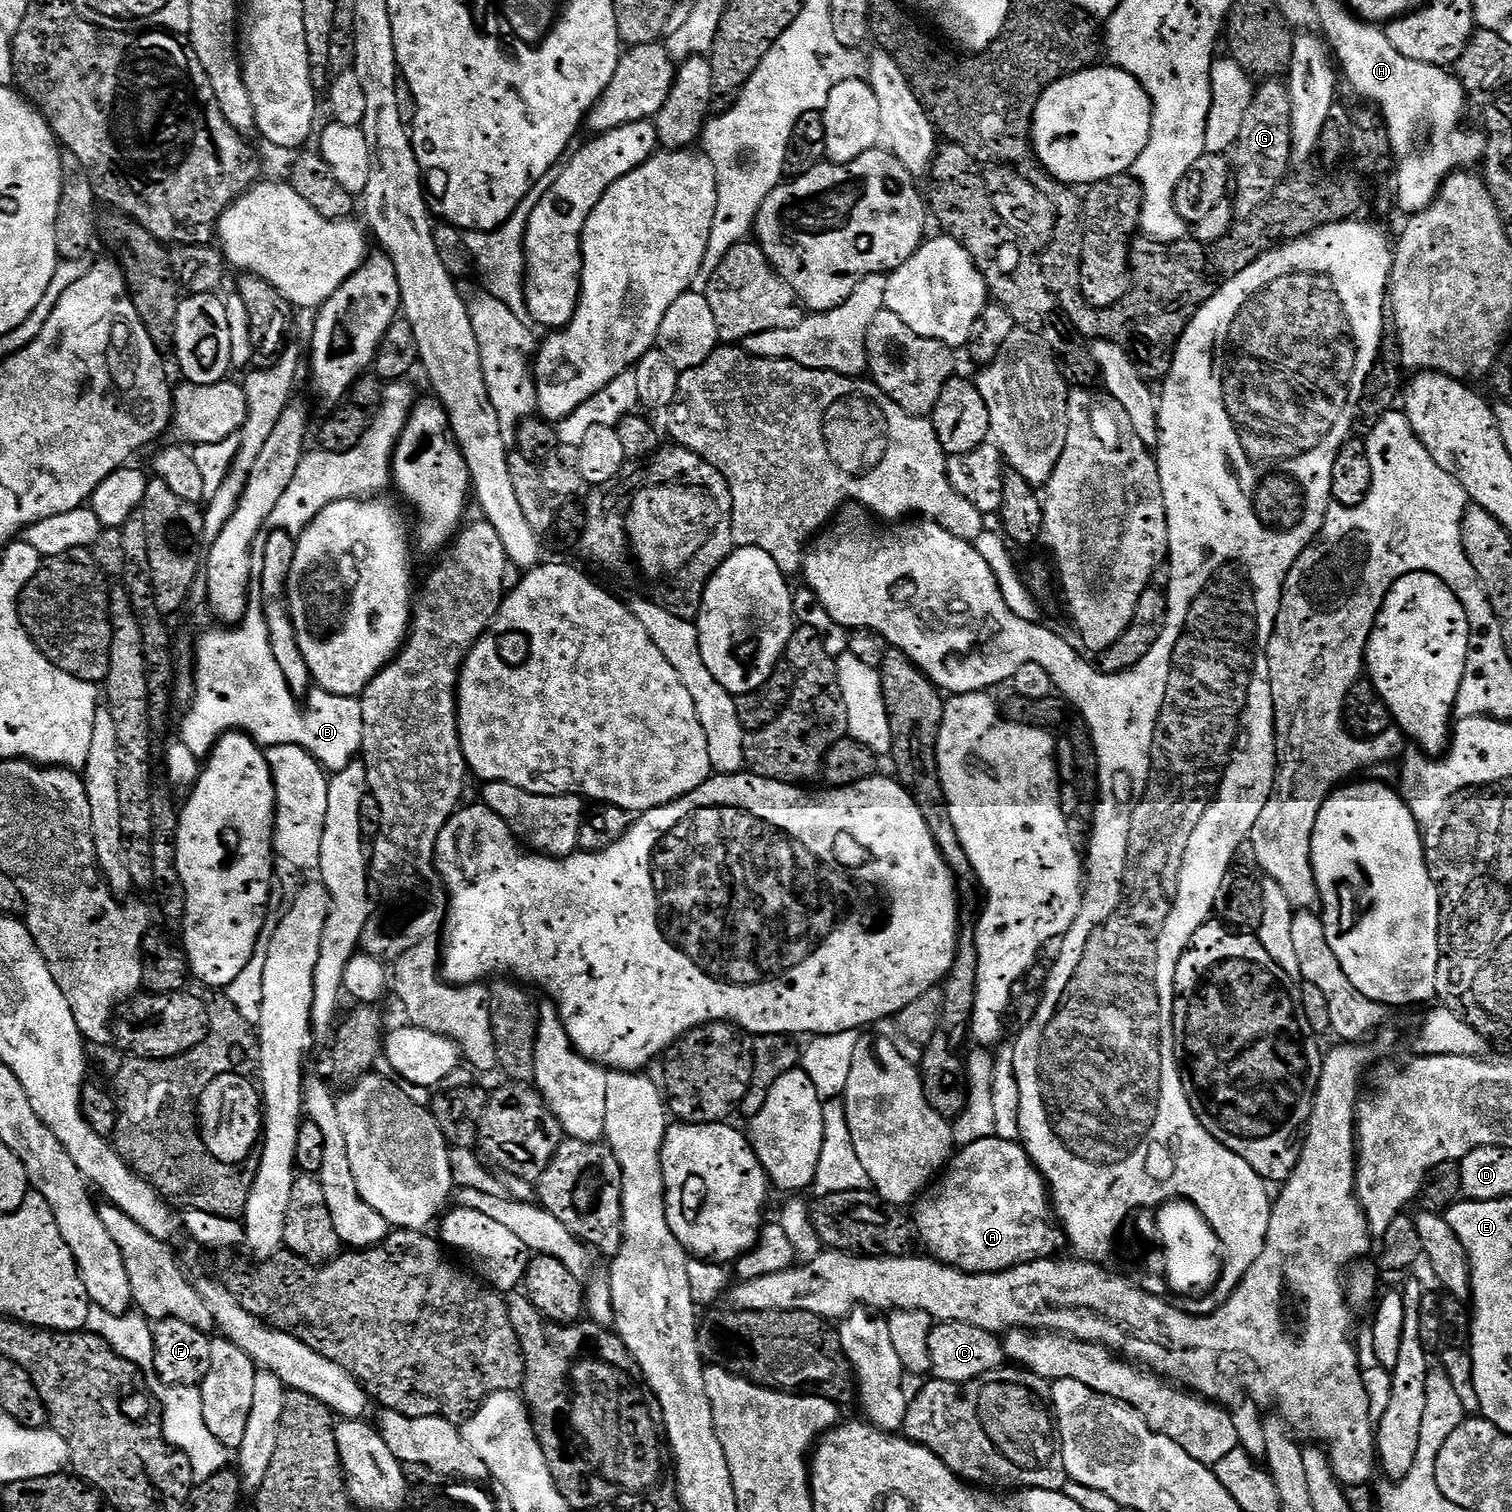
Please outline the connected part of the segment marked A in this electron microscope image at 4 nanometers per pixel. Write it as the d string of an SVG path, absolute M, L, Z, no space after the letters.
M995 1135L986 1138L982 1142L974 1142L968 1148L960 1148L953 1155L950 1167L943 1173L939 1184L940 1193L929 1191L927 1194L921 1195L914 1204L914 1209L916 1208L916 1212L914 1211L916 1228L919 1237L922 1239L923 1247L924 1244L928 1247L927 1255L931 1259L939 1260L942 1264L949 1264L950 1267L957 1268L963 1272L1004 1272L1007 1268L1013 1268L1019 1264L1029 1264L1035 1260L1047 1260L1055 1257L1057 1254L1063 1253L1060 1251L1066 1248L1064 1229L1054 1211L1053 1205L1050 1203L1050 1189L1044 1177L1040 1175L1036 1165L1032 1163L1032 1159L1017 1141L1002 1140Z

